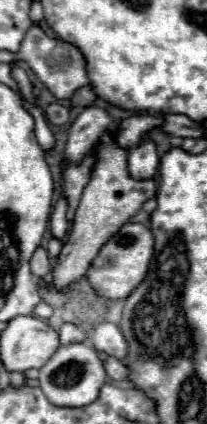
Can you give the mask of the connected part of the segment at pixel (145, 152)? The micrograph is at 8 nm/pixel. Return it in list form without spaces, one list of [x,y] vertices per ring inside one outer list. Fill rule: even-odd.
[[[144,141],[140,147],[130,151],[128,155],[128,171],[132,179],[150,179],[158,171],[160,159],[156,153],[156,145],[152,141]]]

